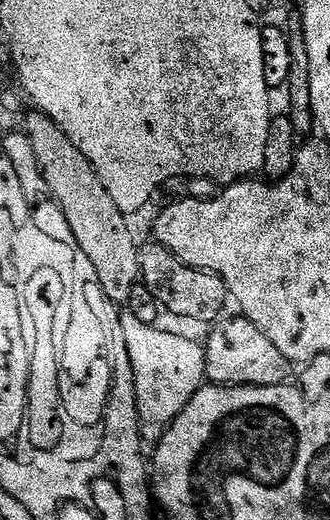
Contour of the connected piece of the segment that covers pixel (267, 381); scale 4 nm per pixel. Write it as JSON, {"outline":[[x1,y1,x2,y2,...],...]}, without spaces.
{"outline":[[244,316,237,317,231,322,215,325,210,339,205,339,207,379,216,386,281,386,289,383,292,364,284,352,280,352,256,324]]}

